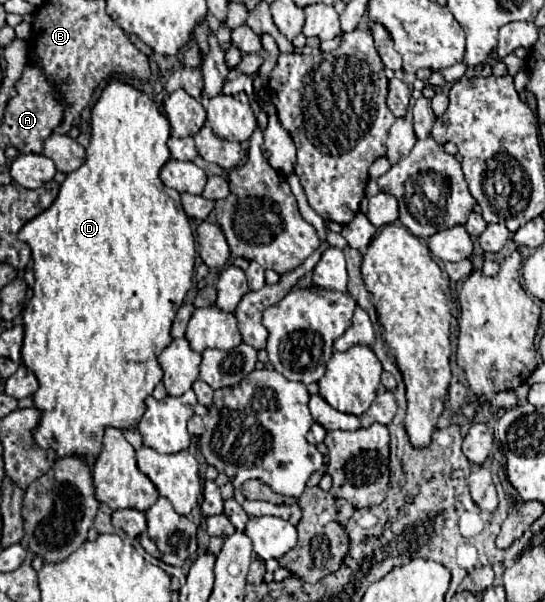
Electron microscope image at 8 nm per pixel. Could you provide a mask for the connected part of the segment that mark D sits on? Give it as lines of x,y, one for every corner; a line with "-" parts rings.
111,81
97,105
91,111
91,145
87,147
87,161
71,171
63,185
59,187
59,195
53,201
53,205
31,219
17,237
29,245
33,255
33,273
35,273
35,285
33,285
33,297
23,309
23,327
25,327
25,339
21,347
21,359
23,365
35,373
39,381
39,389
33,393
33,403
41,411
39,425
33,429
33,439
41,449
53,449
57,459
61,457
89,457
89,461
95,461
97,455
103,449
101,437
107,427
117,429
129,429
135,431
139,419
145,413
145,397
149,397
155,389
155,385
163,379
163,371
157,363
157,355
173,341
171,337
171,323
175,319
177,309
183,305
183,299
187,291
191,289
191,277
193,277
193,265
195,265
195,241
191,233
189,219
181,207
179,193
175,189
169,189
161,183
159,171
169,161
169,121
159,111
159,107
141,91
133,89
131,85
125,85
121,81

